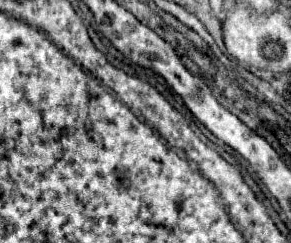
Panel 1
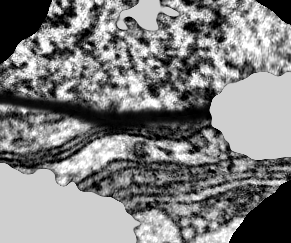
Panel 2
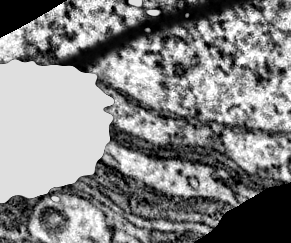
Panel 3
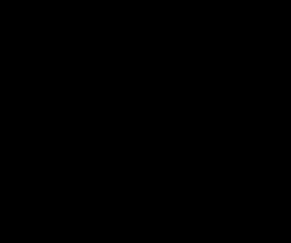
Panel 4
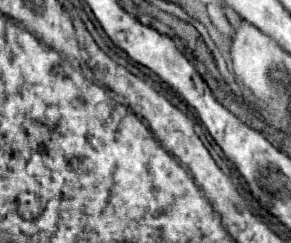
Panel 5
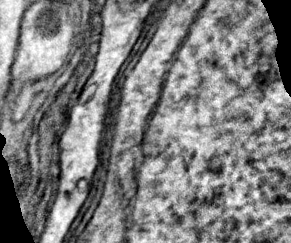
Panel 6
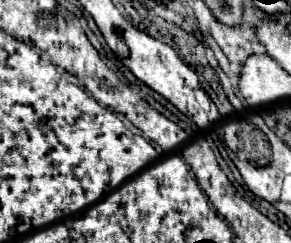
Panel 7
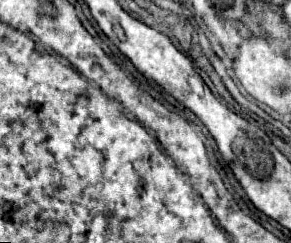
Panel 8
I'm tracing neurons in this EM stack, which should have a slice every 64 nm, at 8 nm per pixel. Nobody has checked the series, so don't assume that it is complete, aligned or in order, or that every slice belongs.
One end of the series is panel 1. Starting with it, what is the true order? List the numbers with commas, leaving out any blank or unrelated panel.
1, 2, 3, 5, 6, 7, 8

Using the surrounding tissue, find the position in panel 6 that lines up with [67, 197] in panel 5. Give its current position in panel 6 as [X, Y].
[249, 156]

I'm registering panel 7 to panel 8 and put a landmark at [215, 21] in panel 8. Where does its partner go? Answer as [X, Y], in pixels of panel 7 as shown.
[221, 37]

